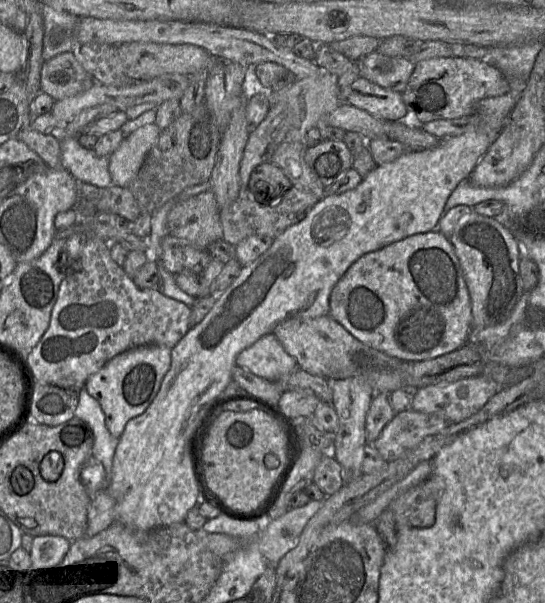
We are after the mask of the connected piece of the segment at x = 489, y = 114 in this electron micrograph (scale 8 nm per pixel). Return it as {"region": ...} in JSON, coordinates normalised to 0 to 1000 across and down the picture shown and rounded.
{"region":[[[930,133],[936,149],[932,154],[884,164],[873,176],[872,187],[879,194],[877,209],[840,226],[811,229],[806,239],[794,245],[772,250],[752,249],[734,259],[721,269],[708,270],[681,284],[672,294],[664,295],[661,305],[637,318],[622,323],[594,325],[585,330],[561,360],[549,370],[527,378],[516,390],[501,396],[494,411],[477,423],[470,431],[451,441],[444,441],[440,454],[426,471],[411,483],[402,484],[396,491],[394,502],[372,531],[350,542],[341,556],[314,577],[314,607],[301,624],[292,648],[272,677],[255,690],[237,697],[229,706],[224,721],[211,746],[207,760],[207,774],[202,799],[194,809],[200,821],[211,829],[211,864],[235,874],[253,879],[275,879],[294,872],[306,872],[319,867],[334,867],[347,846],[363,836],[363,813],[354,788],[354,760],[352,740],[363,723],[363,718],[374,706],[385,685],[418,658],[406,657],[417,638],[428,632],[426,615],[433,607],[433,592],[440,584],[464,572],[472,564],[488,554],[501,552],[503,544],[517,532],[532,527],[580,527],[604,522],[606,516],[606,488],[624,461],[635,453],[640,443],[666,423],[692,416],[717,403],[734,400],[749,391],[783,386],[802,381],[802,373],[811,360],[811,350],[820,337],[828,320],[851,300],[857,300],[866,284],[890,255],[899,239],[910,231],[930,201],[930,196],[941,179],[947,176],[950,164],[960,153],[961,138],[950,133]]]}

